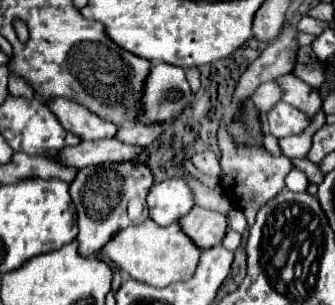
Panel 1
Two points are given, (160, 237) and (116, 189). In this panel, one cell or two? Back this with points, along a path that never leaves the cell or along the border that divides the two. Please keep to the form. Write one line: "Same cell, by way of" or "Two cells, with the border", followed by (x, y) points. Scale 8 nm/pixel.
Two cells, with the border (100, 256), (101, 249), (118, 232), (120, 232), (120, 230), (125, 230), (130, 226), (137, 226), (138, 224), (144, 222), (144, 220), (148, 219)

